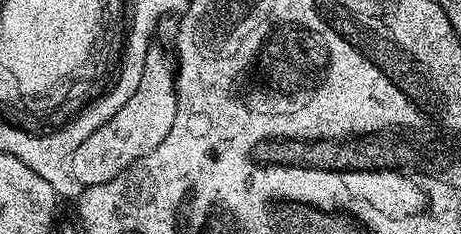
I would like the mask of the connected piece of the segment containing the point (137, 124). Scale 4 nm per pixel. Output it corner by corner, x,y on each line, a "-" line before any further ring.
151,44
148,52
144,56
144,76
140,76
140,88
136,88
136,93
76,152
72,152
70,161
70,171
72,176
84,188
95,186
96,184
108,184
108,180
116,180
120,172
124,172
140,156
148,156
156,144
172,132
172,124
176,121
176,104
178,103
178,83
176,81
176,62
164,47
159,44

